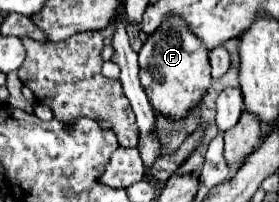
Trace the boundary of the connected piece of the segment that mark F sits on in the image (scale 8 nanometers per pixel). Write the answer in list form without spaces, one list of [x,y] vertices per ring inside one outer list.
[[[168,18],[140,48],[140,80],[152,108],[168,120],[186,118],[212,84],[208,50],[180,18]]]

